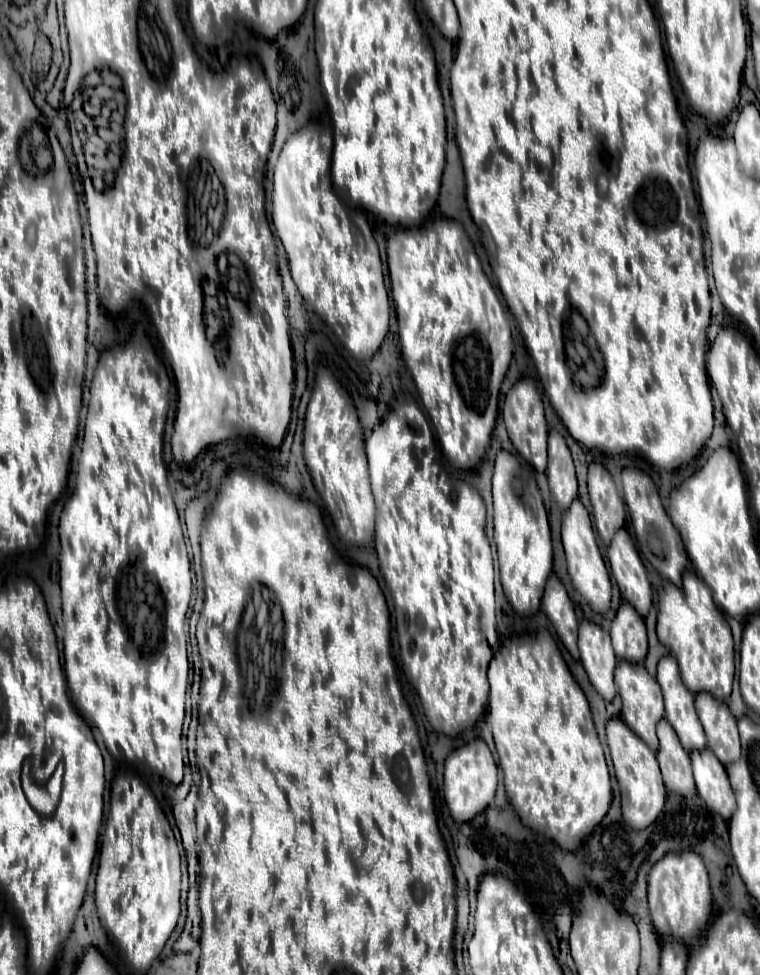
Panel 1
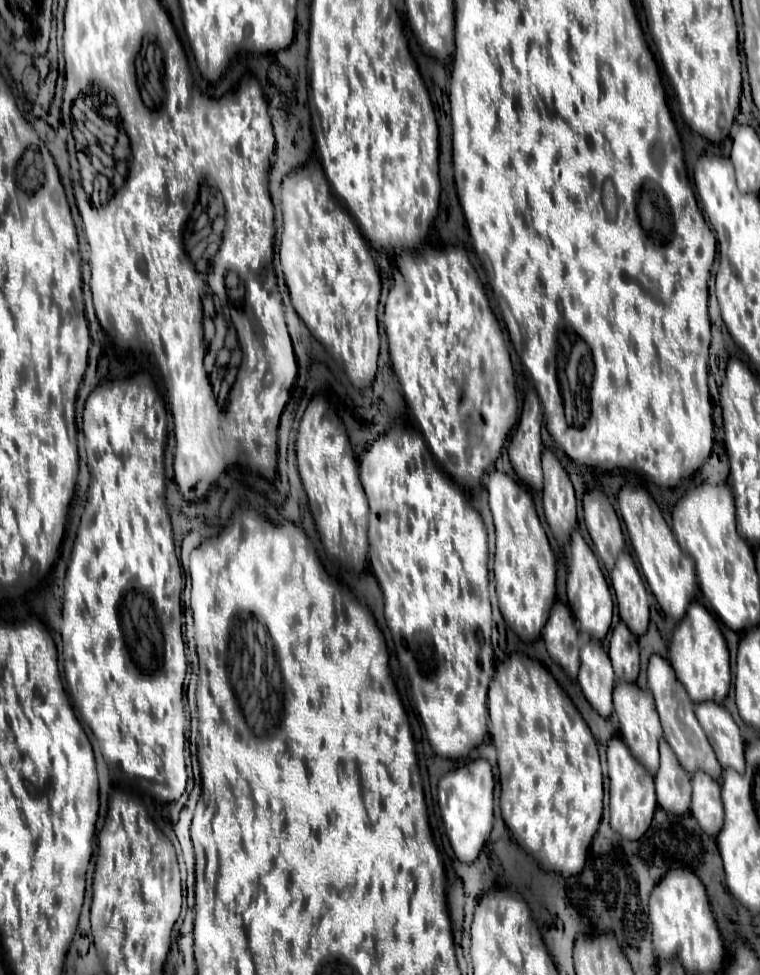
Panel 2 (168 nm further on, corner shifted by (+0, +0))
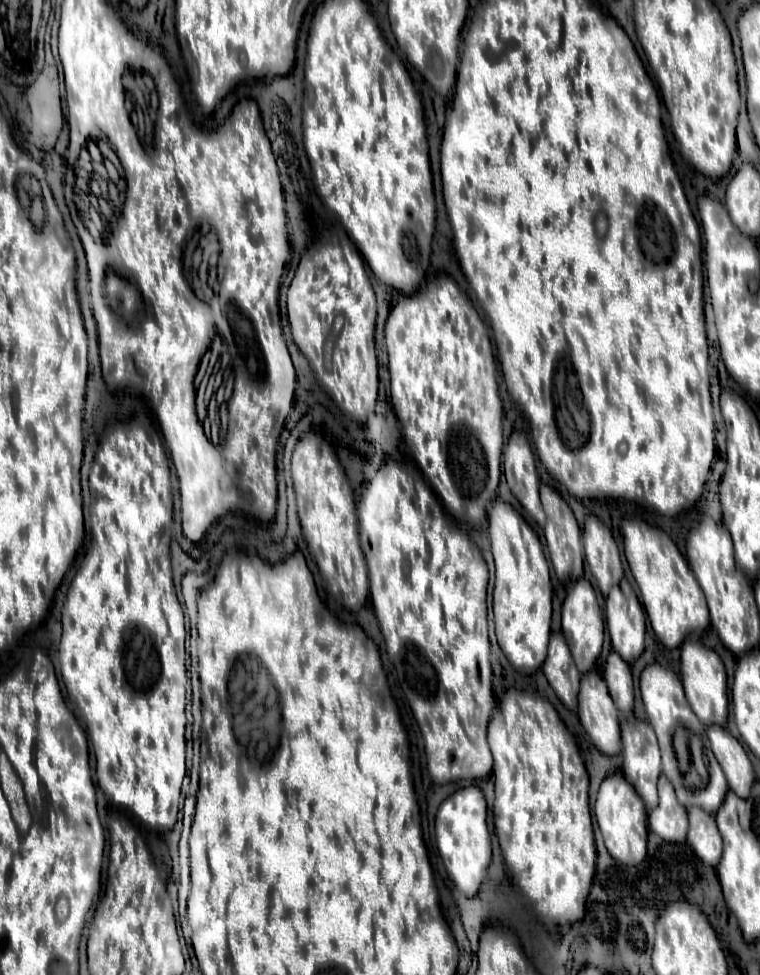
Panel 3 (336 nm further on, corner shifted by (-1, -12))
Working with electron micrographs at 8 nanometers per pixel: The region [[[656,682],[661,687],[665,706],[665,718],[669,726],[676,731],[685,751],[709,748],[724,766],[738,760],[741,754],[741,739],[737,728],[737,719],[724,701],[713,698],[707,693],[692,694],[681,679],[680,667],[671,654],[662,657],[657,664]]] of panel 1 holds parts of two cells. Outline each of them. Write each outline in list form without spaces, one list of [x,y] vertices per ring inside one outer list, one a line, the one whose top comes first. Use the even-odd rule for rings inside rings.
[[[670,653],[657,664],[655,679],[663,694],[665,718],[676,731],[684,750],[691,753],[707,748],[705,731],[695,709],[695,694],[684,685],[680,667]]]
[[[695,694],[695,709],[705,731],[707,748],[724,766],[737,761],[741,754],[737,719],[725,702],[711,694]]]

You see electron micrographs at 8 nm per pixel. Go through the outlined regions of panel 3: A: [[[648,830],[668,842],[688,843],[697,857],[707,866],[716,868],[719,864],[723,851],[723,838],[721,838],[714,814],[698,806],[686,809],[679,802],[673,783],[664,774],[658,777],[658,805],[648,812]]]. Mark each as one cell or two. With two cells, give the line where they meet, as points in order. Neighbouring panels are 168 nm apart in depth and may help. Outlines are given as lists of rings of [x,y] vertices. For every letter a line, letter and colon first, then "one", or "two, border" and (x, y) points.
A: two, border (688, 809), (687, 825), (686, 841)

